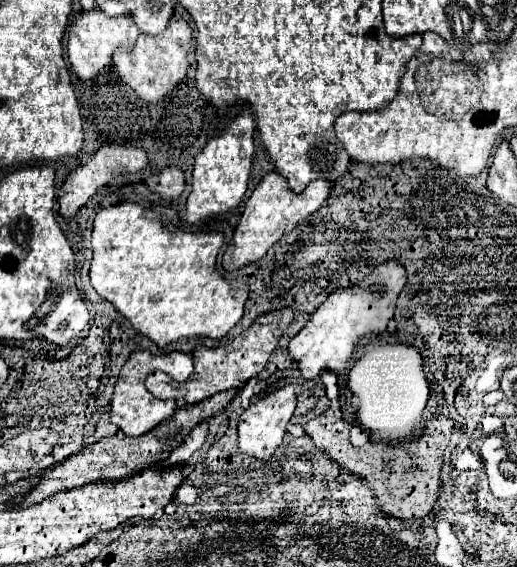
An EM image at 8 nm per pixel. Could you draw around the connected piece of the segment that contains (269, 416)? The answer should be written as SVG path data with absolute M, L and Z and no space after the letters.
M291 384L283 386L281 390L275 390L267 398L249 406L239 418L239 428L237 428L239 450L257 460L269 460L277 450L277 446L281 446L285 436L285 426L289 424L293 412L295 412L295 388Z

